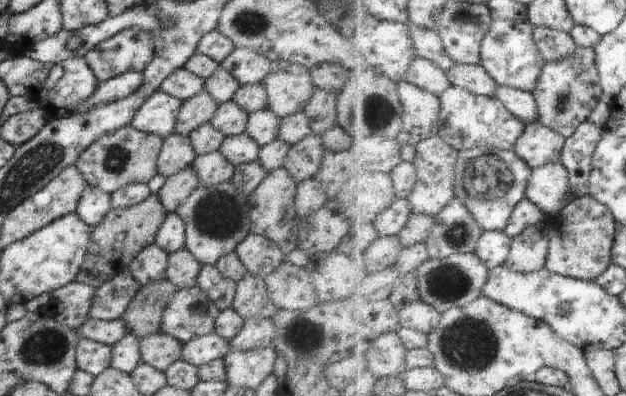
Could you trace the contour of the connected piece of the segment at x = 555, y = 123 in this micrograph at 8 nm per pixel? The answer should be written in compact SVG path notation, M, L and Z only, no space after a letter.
M579 46L574 55L547 62L533 93L538 102L539 121L567 138L575 135L590 120L603 96L596 49Z

